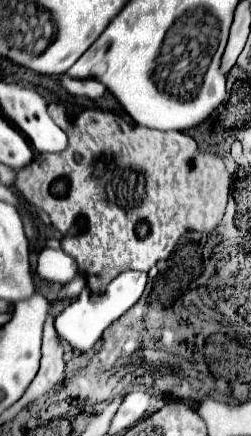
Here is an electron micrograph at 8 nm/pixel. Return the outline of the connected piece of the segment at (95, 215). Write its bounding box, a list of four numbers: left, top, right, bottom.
[17,103,231,283]

